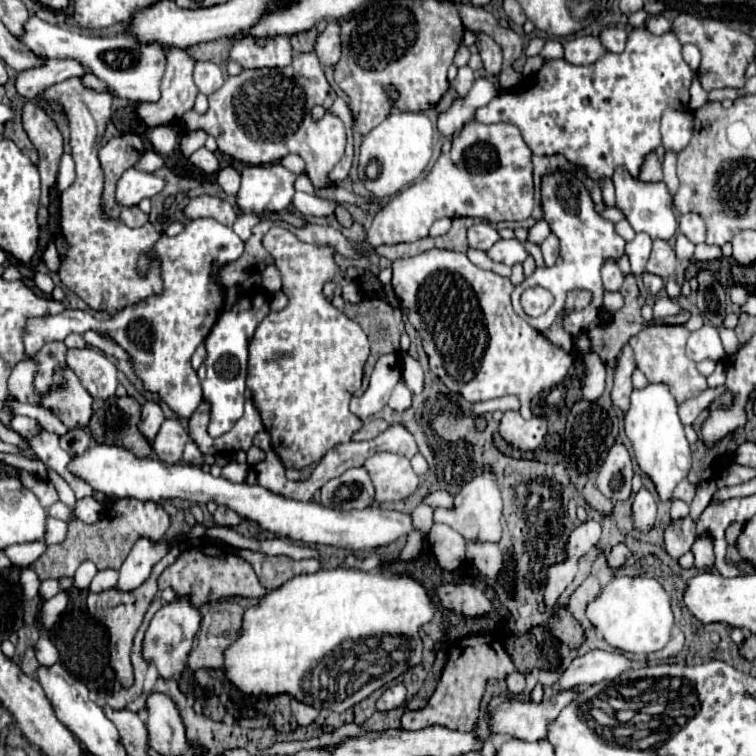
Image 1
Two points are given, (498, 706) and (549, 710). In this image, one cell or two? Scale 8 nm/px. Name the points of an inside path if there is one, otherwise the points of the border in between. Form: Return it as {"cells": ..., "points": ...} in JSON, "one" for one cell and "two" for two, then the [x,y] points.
{"cells":"one","points":[[524,710]]}

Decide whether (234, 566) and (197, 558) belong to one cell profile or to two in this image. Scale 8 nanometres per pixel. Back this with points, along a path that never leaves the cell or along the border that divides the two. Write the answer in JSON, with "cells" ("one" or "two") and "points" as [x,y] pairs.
{"cells":"one","points":[[216,563]]}

